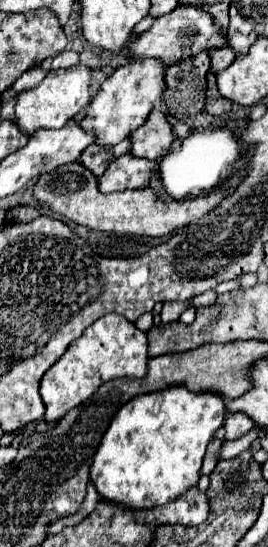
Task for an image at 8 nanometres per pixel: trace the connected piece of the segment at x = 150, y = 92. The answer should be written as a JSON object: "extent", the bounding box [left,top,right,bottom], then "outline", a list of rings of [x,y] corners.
{"extent":[83,58,165,146],"outline":[[[157,58],[133,60],[117,68],[99,88],[97,96],[91,100],[87,116],[83,118],[83,128],[95,132],[97,144],[113,146],[125,140],[135,128],[143,126],[155,104],[163,100],[165,90],[165,66]]]}

